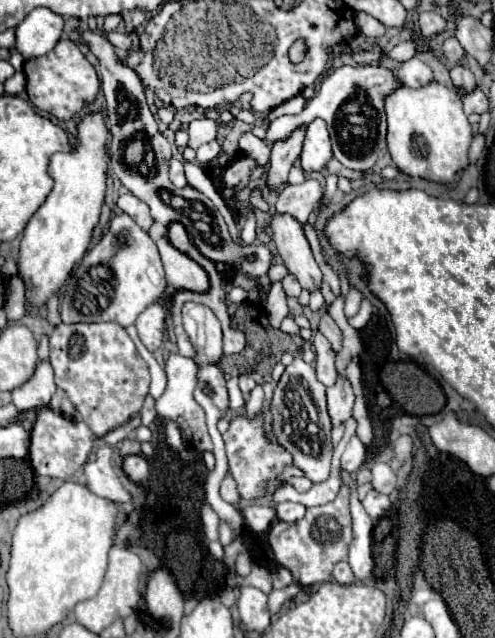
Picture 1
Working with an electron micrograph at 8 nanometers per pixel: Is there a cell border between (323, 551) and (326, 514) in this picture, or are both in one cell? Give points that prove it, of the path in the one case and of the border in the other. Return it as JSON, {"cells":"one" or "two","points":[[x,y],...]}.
{"cells":"one","points":[[323,533]]}

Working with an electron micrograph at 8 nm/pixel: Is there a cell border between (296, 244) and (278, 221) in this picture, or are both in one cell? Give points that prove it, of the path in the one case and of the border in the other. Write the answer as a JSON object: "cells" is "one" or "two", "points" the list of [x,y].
{"cells":"one","points":[[286,234]]}

